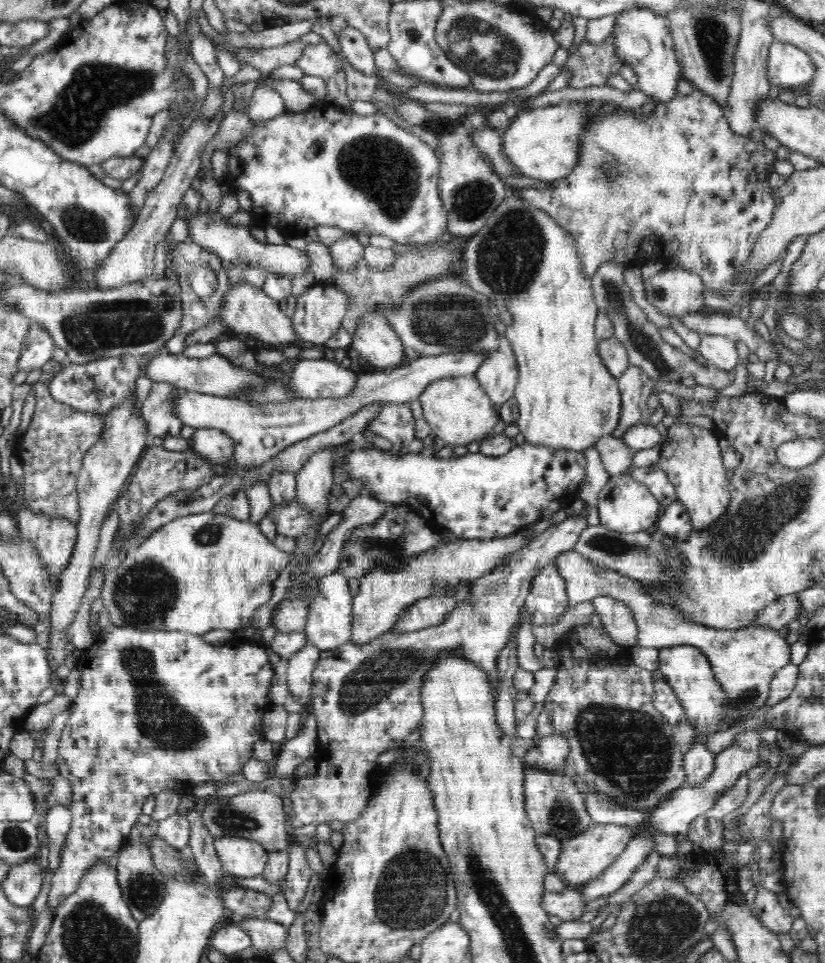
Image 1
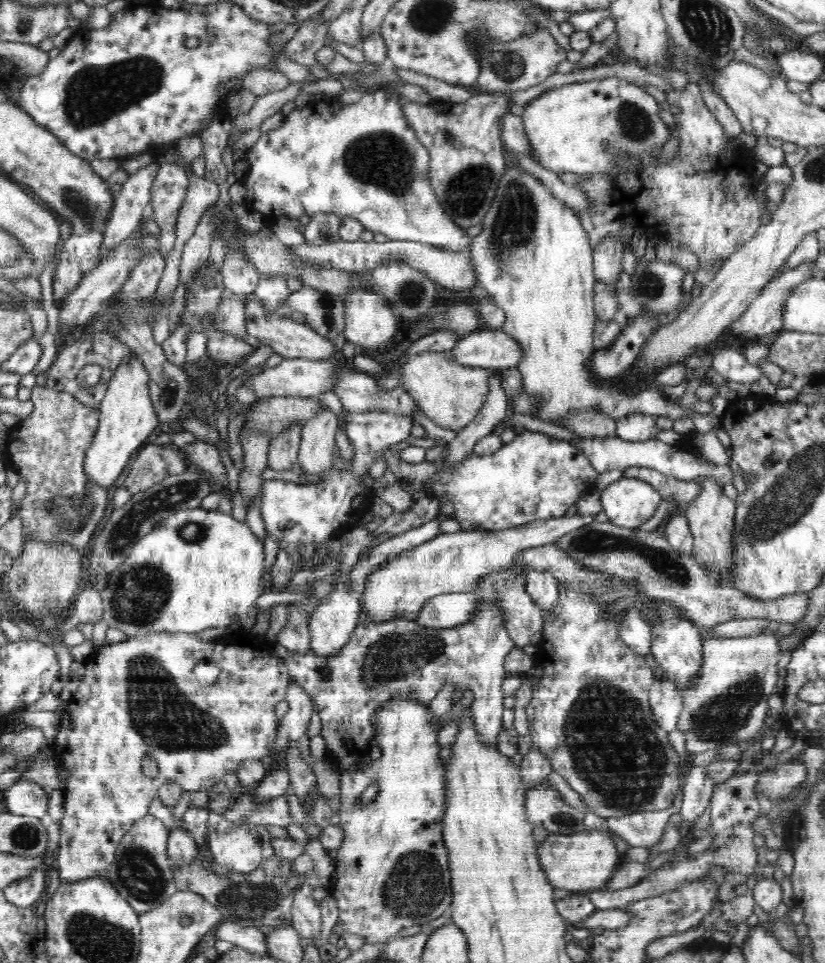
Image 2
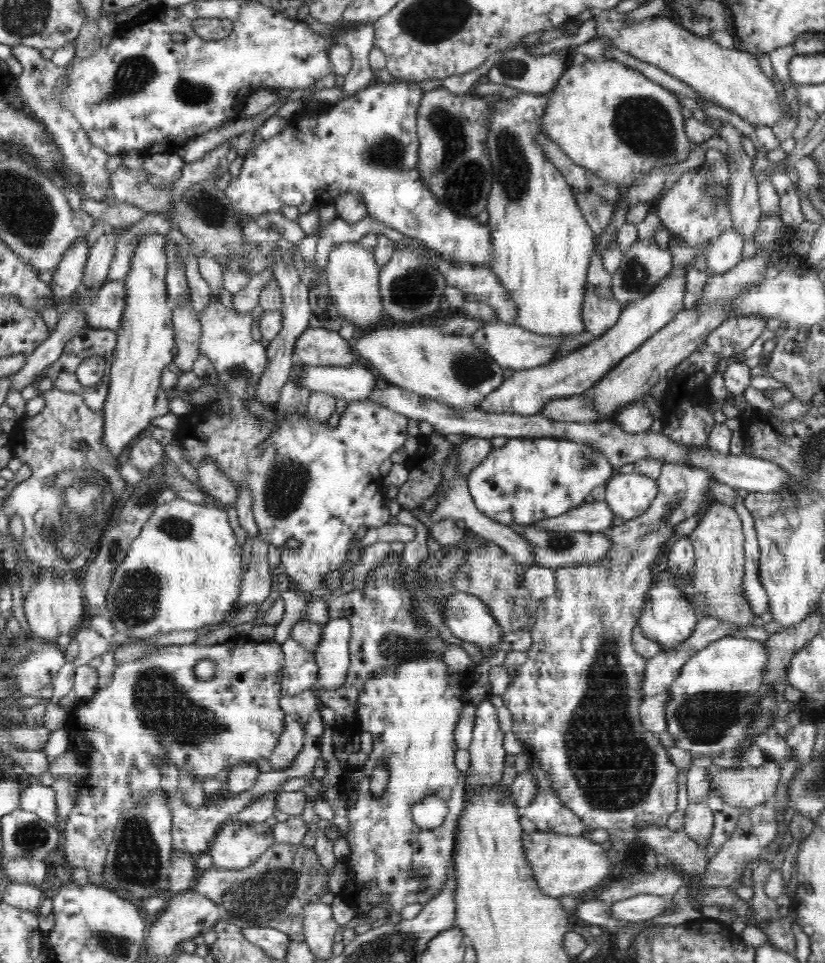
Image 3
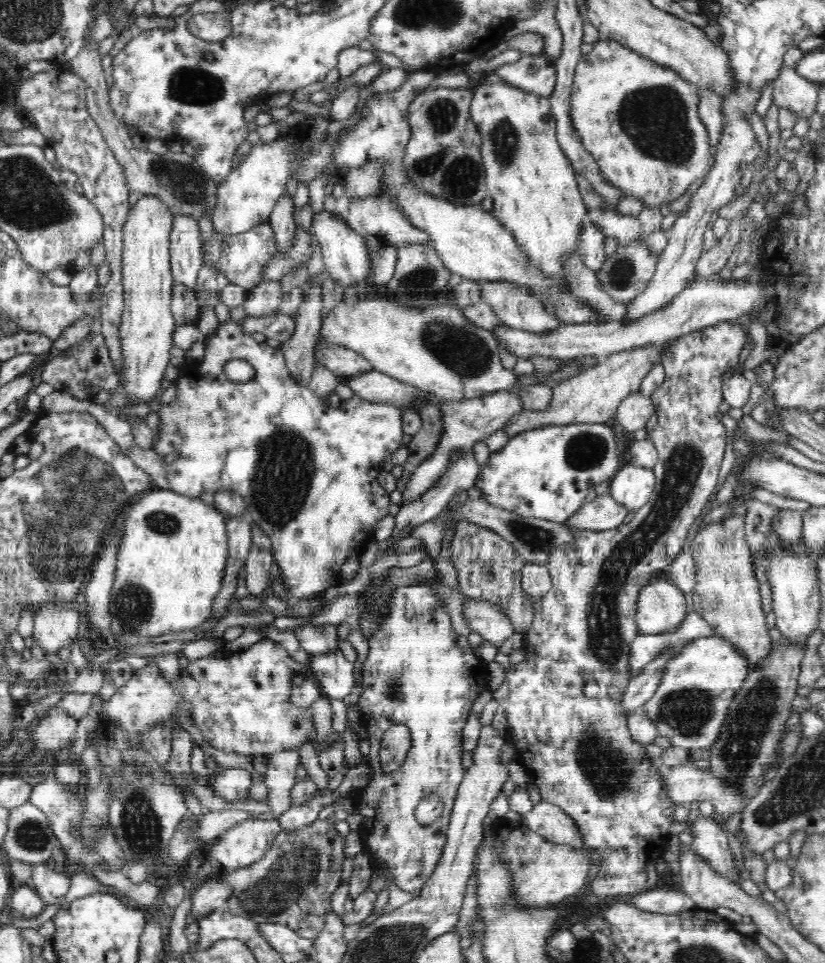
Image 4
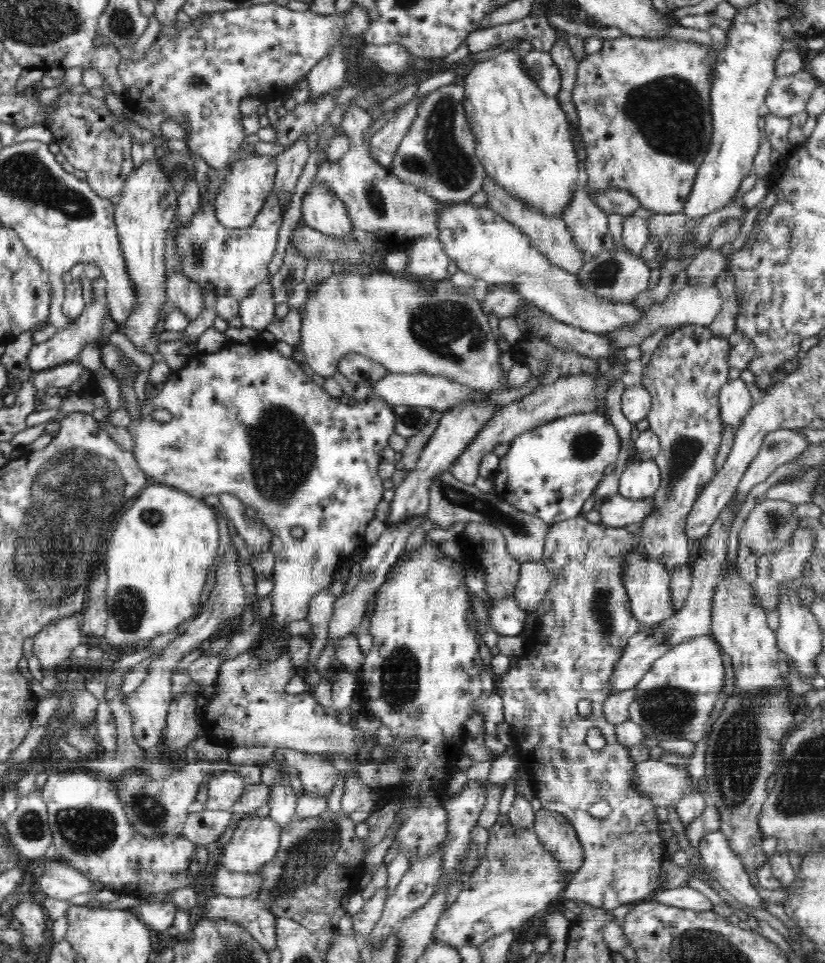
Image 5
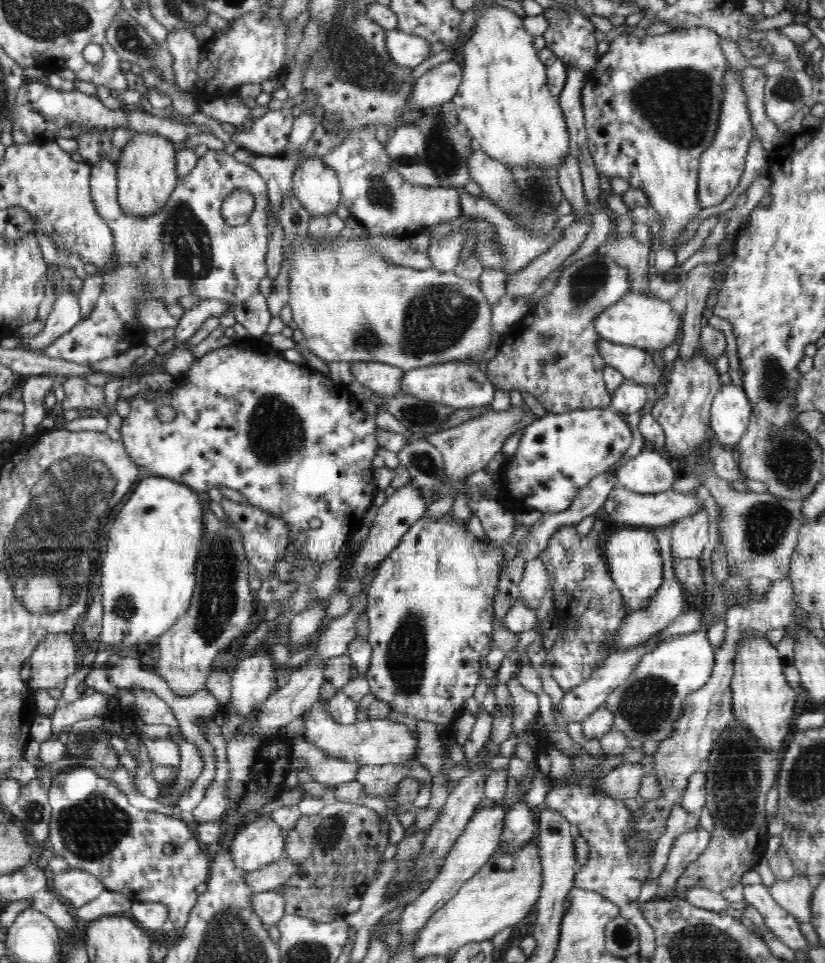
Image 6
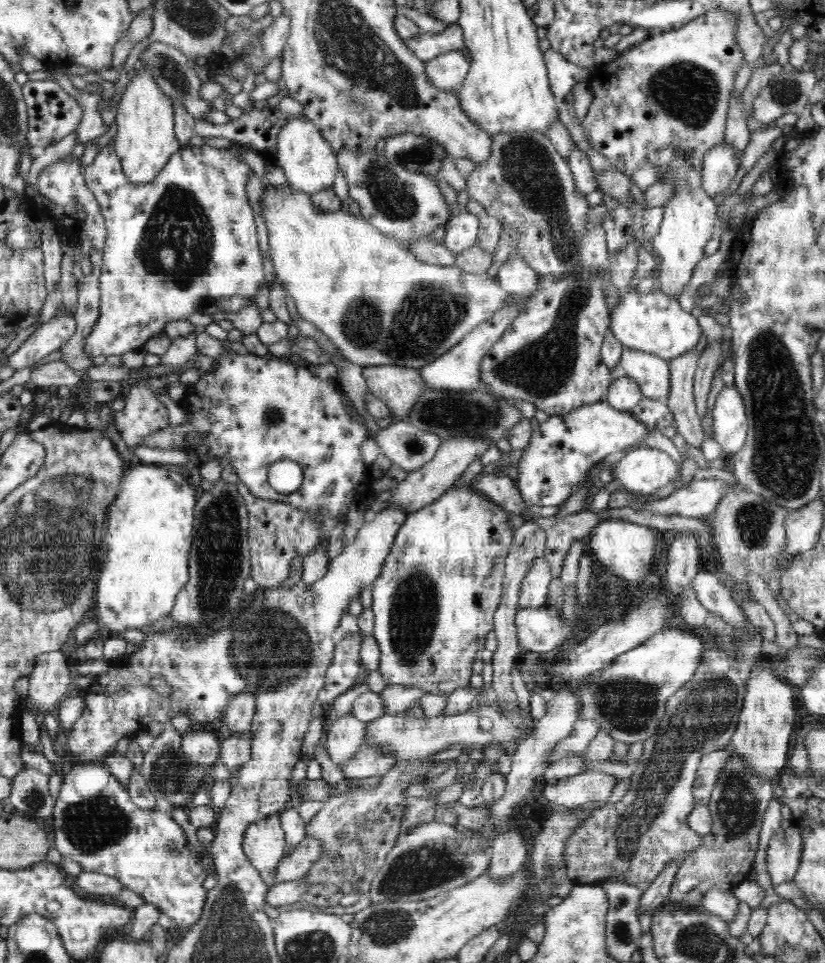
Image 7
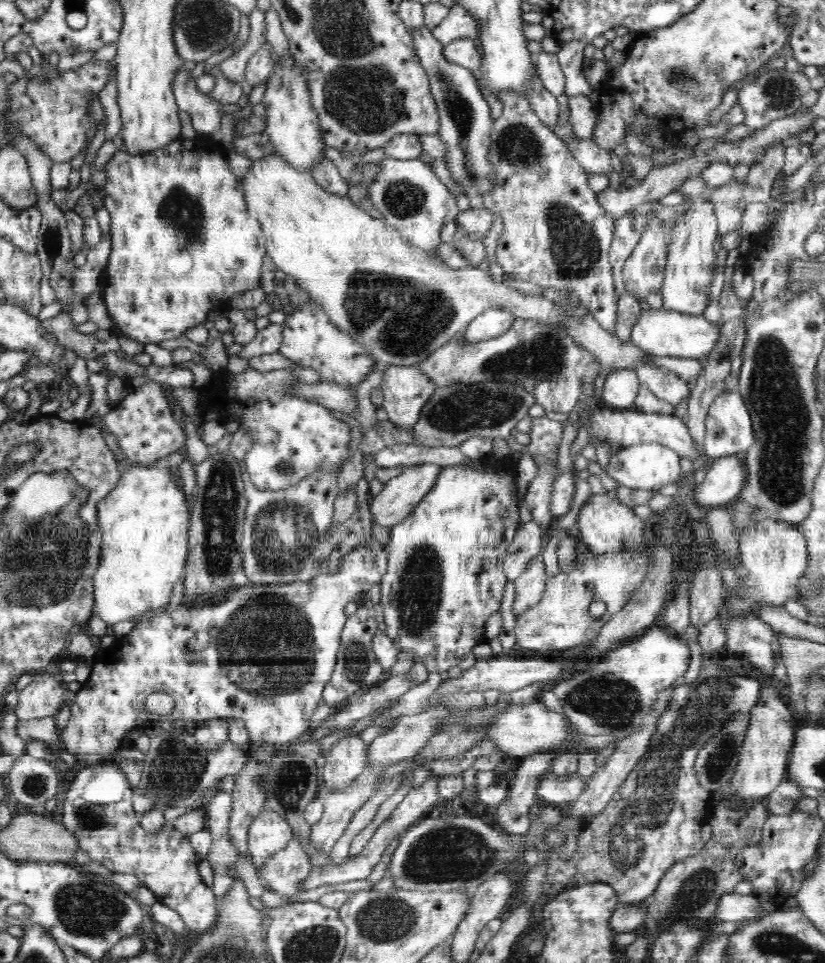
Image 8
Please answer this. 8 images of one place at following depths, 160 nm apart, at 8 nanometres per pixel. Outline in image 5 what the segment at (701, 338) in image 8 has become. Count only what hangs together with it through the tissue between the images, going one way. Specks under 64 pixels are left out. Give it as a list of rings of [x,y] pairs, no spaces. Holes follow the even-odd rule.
[[[470,202],[448,205],[447,209],[437,214],[436,229],[446,254],[456,262],[459,270],[492,286],[513,284],[526,302],[534,303],[556,320],[583,331],[607,335],[624,325],[635,325],[647,309],[638,309],[632,303],[612,303],[589,295],[578,285],[577,276],[552,264],[534,248],[517,226],[487,206],[476,206]]]

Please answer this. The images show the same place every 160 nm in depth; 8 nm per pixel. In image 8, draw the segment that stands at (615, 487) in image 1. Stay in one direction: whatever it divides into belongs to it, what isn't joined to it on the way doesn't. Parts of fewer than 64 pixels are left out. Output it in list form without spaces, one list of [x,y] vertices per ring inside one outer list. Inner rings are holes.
[[[648,442],[617,449],[610,457],[605,472],[628,488],[654,491],[677,482],[682,474],[679,462],[680,455],[675,450],[656,442]]]

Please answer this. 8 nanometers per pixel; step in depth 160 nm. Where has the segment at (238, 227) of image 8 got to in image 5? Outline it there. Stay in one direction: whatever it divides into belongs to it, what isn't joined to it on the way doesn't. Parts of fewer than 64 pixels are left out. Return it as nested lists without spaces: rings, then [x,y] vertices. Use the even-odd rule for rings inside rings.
[[[232,166],[220,171],[209,170],[209,194],[205,201],[200,202],[198,212],[192,216],[188,226],[175,228],[175,222],[168,230],[166,236],[166,275],[168,277],[176,271],[182,271],[184,277],[192,279],[198,286],[214,287],[217,297],[232,296],[239,302],[249,296],[254,287],[261,282],[270,280],[268,264],[274,258],[274,250],[278,242],[278,230],[282,222],[282,206],[276,194],[264,202],[262,210],[256,215],[256,220],[244,228],[226,228],[218,222],[213,200],[218,192],[218,187],[230,174]],[[106,297],[96,300],[92,305],[87,305],[83,313],[76,320],[73,320],[68,328],[58,329],[50,340],[36,344],[30,349],[27,356],[28,366],[34,371],[46,370],[62,363],[76,361],[78,353],[86,343],[94,343],[98,348],[101,347],[102,343],[107,343],[108,336],[104,335],[103,324],[110,317],[108,308],[109,302]]]

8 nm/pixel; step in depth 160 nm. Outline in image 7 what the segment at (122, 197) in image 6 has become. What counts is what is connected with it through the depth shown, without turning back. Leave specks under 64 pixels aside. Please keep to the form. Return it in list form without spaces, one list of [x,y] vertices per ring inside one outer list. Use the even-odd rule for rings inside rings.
[[[138,61],[135,67],[135,76],[130,82],[124,82],[126,88],[116,107],[114,148],[128,182],[140,186],[154,182],[180,146],[175,137],[174,101],[162,93],[142,61]]]

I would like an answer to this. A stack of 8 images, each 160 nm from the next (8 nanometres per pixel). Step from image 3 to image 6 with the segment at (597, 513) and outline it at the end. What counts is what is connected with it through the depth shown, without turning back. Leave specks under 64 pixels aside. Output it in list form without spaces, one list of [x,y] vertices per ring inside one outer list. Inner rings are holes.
[[[617,486],[606,500],[602,513],[614,523],[651,529],[656,527],[665,528],[667,525],[672,526],[678,520],[688,518],[688,516],[696,514],[702,508],[704,508],[704,505],[701,499],[698,498],[697,493],[692,495],[680,494],[680,492],[673,489],[668,489],[668,491],[658,492],[654,495],[640,495],[627,488]]]

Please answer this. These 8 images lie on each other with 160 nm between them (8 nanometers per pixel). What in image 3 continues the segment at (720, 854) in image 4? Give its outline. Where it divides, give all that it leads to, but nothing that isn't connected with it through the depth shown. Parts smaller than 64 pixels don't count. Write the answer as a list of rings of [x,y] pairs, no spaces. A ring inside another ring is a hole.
[[[707,801],[689,802],[685,811],[683,831],[698,844],[705,846],[713,829],[713,812]]]

